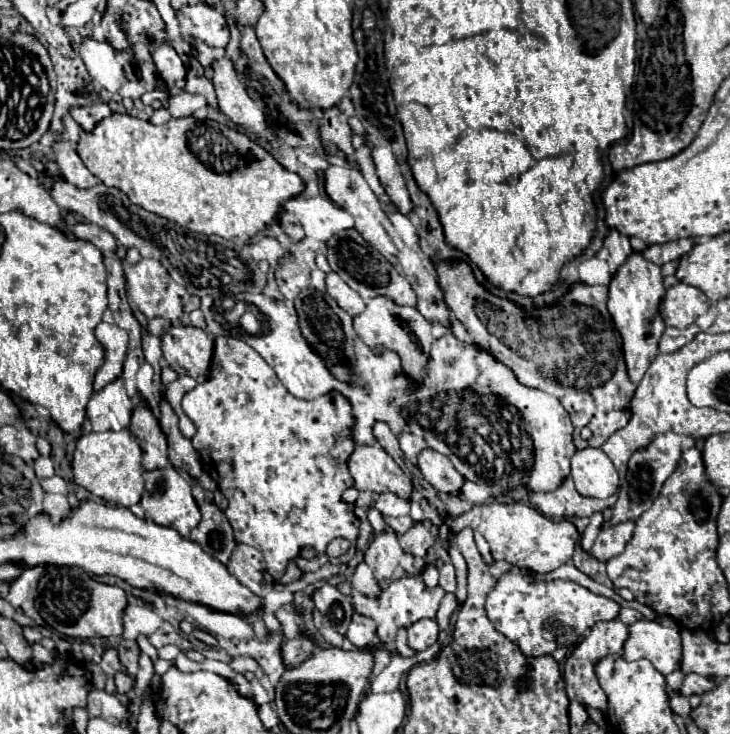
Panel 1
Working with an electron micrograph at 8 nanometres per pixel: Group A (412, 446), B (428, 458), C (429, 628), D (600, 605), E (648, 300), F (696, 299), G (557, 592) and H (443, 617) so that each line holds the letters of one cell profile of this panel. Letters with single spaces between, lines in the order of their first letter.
A
B
C
D G
E
F
H

